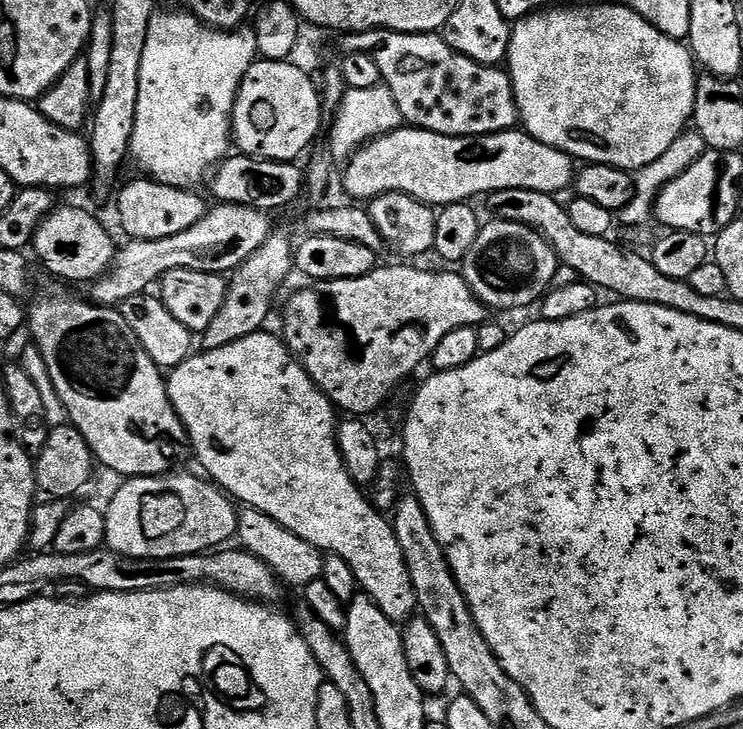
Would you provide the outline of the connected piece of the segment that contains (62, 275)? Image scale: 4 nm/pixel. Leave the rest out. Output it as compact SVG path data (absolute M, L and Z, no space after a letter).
M57 206L36 227L36 236L31 247L36 248L36 256L44 263L49 277L60 282L85 280L91 282L104 275L112 266L118 251L117 245L112 245L112 236L95 220L96 216L82 209L70 209Z

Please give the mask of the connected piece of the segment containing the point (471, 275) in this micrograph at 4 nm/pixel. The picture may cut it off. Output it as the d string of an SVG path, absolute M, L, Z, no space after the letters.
M493 219L481 227L470 254L462 261L462 275L470 290L489 309L528 308L553 287L558 261L552 245L540 233L514 222Z

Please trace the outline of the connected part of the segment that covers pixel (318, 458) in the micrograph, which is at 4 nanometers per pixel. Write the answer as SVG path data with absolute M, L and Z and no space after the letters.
M261 330L250 334L246 338L238 338L238 342L230 342L230 346L222 346L218 350L197 351L189 356L186 362L182 362L176 368L171 369L166 383L170 402L188 432L188 442L191 451L194 453L194 460L196 456L197 462L208 471L206 476L211 483L227 492L233 501L269 515L290 533L296 534L303 541L316 546L323 554L342 557L350 566L350 570L354 570L357 585L374 601L378 610L382 610L382 614L386 614L386 618L390 618L396 625L403 625L417 615L414 582L410 582L410 570L406 570L406 558L402 558L402 546L398 546L398 538L394 534L389 517L375 507L365 493L364 496L360 493L363 492L361 485L354 483L350 478L342 454L338 450L338 442L336 441L337 409L329 400L327 394L313 382L308 371L302 367L300 361L296 359L294 353L288 349L287 344L279 335L271 336L268 330Z

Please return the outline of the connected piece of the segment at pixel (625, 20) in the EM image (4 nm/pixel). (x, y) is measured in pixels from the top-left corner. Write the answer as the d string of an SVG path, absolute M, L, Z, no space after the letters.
M618 2L612 4L584 4L581 8L555 8L533 12L512 24L512 37L506 57L506 71L514 86L514 98L520 111L519 123L523 131L546 146L554 146L580 162L588 164L613 164L616 168L635 170L644 168L654 158L662 158L666 150L689 127L694 98L696 97L696 78L698 75L694 57L679 40L672 40L659 32L650 22L646 22L634 10Z

